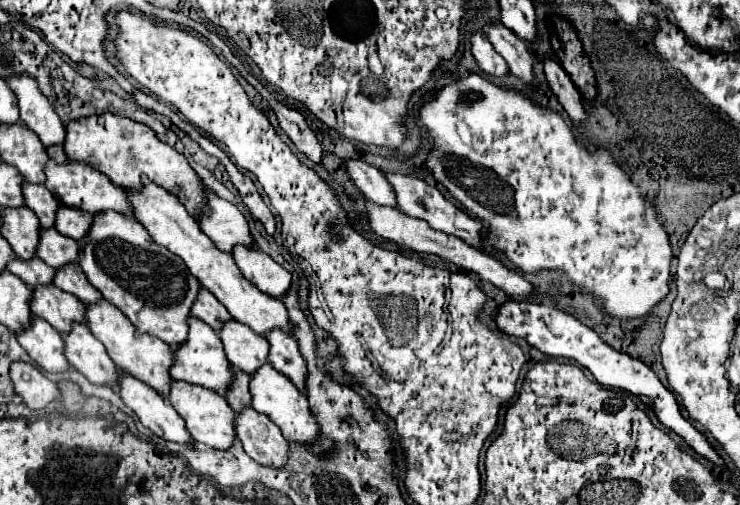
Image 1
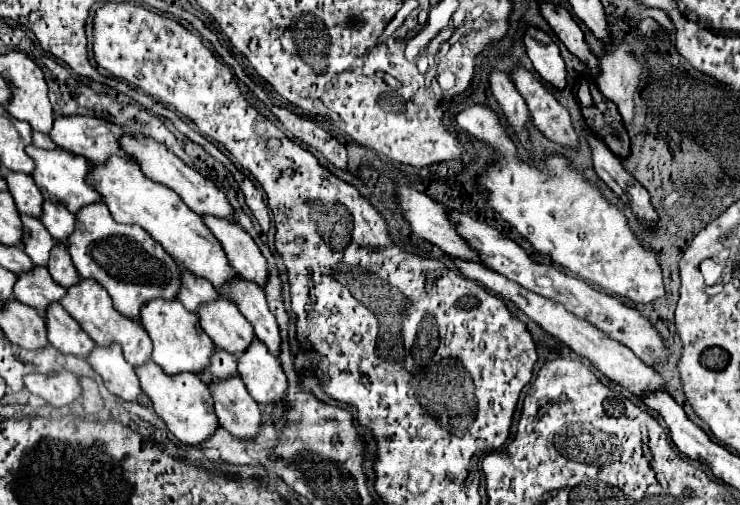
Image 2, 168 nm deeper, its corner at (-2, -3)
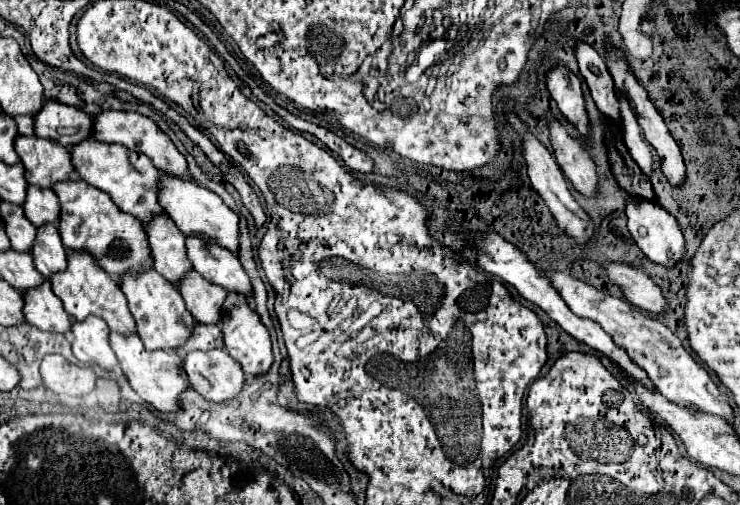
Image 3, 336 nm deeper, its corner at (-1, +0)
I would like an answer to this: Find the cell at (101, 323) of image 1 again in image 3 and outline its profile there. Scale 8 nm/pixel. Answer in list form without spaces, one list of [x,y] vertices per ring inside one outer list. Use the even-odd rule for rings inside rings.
[[[73,252],[73,254],[69,254],[67,262],[69,262],[69,266],[65,272],[51,276],[53,292],[61,298],[67,314],[73,316],[77,322],[85,320],[85,316],[89,316],[89,314],[95,314],[95,316],[101,316],[113,332],[119,332],[125,336],[137,334],[135,318],[131,316],[131,312],[127,308],[127,298],[123,296],[115,278],[109,276],[107,272],[103,272],[99,266],[95,266],[95,260],[89,254]]]

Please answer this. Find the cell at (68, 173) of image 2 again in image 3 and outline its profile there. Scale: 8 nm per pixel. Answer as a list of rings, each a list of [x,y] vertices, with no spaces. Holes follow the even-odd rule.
[[[19,136],[15,150],[25,166],[25,178],[39,188],[53,188],[75,172],[69,148],[37,136]]]

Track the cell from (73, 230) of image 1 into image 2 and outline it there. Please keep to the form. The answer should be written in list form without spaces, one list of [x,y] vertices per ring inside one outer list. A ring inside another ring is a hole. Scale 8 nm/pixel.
[[[48,199],[42,203],[40,221],[56,241],[66,241],[66,237],[74,231],[76,223],[74,215],[66,207],[60,207],[60,203],[52,203]]]

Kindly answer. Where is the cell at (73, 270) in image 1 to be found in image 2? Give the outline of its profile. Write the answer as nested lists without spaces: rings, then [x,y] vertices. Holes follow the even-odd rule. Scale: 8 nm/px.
[[[56,243],[52,247],[52,253],[50,253],[50,261],[48,261],[48,271],[52,275],[52,279],[56,283],[60,283],[62,287],[70,287],[70,285],[76,285],[80,281],[80,275],[76,271],[76,267],[72,265],[72,259],[68,255],[68,249],[66,249],[66,243]]]

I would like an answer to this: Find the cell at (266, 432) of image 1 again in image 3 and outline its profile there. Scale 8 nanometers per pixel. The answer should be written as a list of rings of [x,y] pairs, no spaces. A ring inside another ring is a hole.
[[[223,350],[187,354],[185,372],[201,396],[219,404],[227,398],[235,398],[245,386],[241,366]]]

